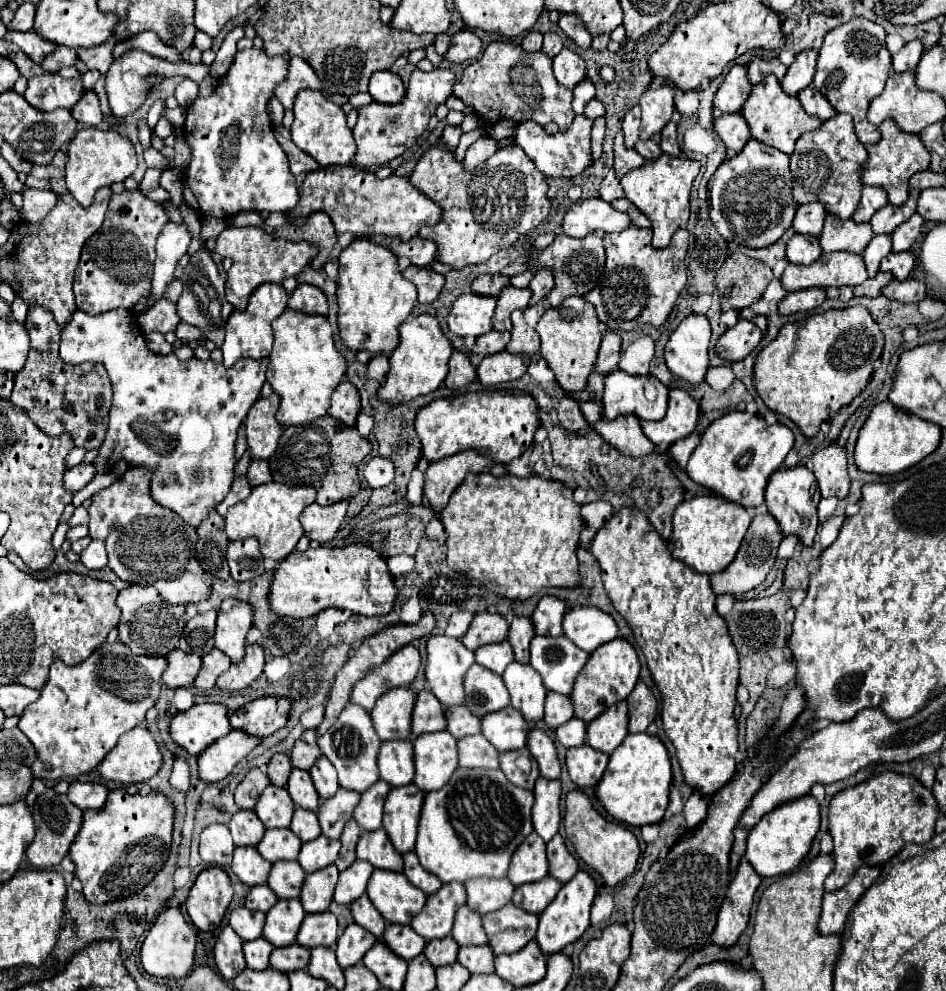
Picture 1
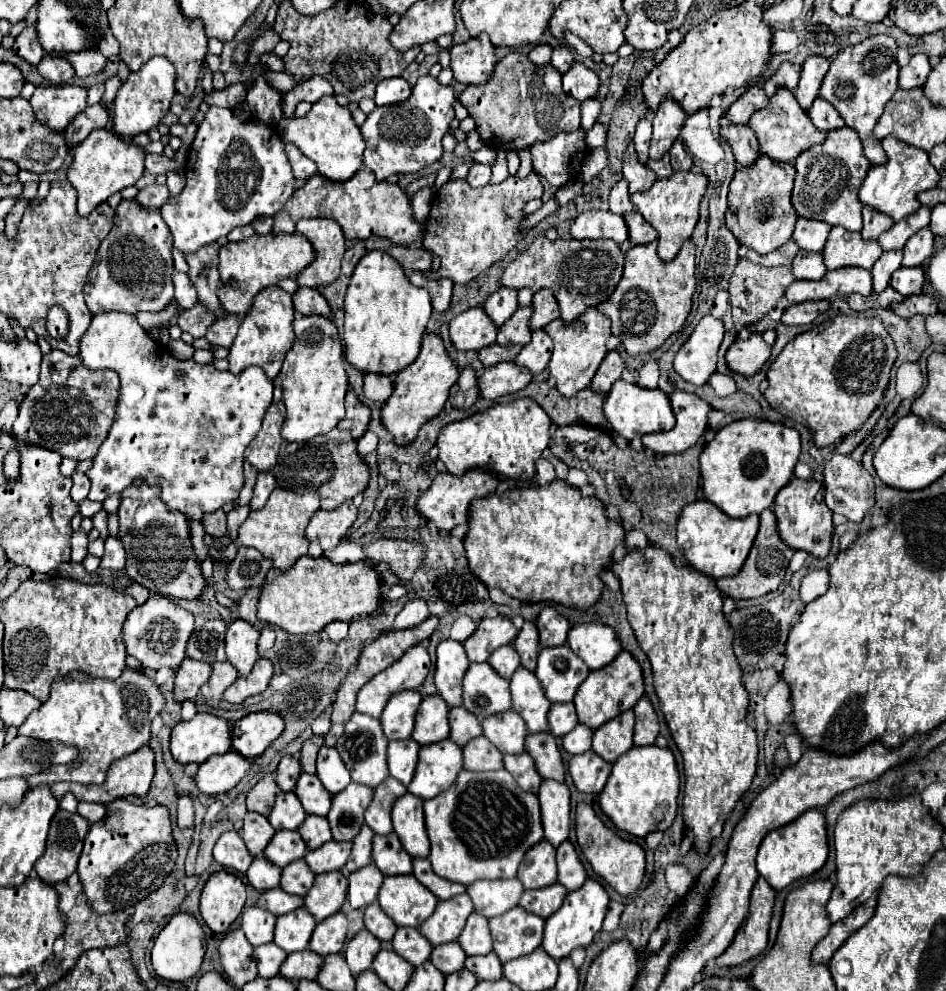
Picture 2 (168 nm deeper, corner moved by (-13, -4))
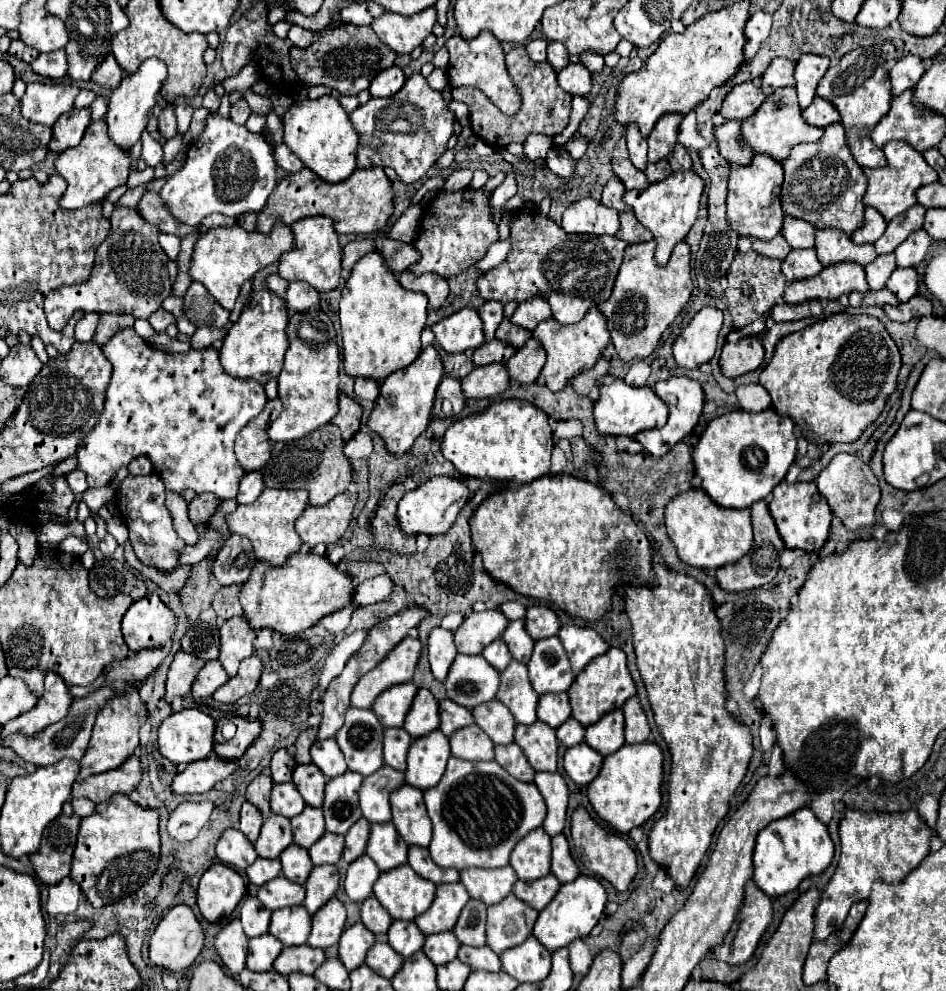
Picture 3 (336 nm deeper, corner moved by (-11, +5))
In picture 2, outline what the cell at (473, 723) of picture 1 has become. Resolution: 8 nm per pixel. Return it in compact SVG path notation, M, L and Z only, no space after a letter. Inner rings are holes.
M464 707L450 709L450 739L458 745L466 745L470 739L482 735L482 725Z

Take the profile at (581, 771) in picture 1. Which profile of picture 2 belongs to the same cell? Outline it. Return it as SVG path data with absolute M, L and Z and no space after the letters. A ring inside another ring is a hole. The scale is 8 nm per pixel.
M586 751L582 755L574 755L568 767L574 785L584 793L600 793L606 785L612 763L598 757L594 751Z

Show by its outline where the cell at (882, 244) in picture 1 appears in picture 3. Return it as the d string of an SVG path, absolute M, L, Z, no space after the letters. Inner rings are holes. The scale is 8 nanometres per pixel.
M884 254L878 256L874 262L870 262L868 266L864 266L866 270L866 280L870 284L870 290L882 290L886 286L886 280L890 278L890 274L894 272L896 262L894 262L894 254Z

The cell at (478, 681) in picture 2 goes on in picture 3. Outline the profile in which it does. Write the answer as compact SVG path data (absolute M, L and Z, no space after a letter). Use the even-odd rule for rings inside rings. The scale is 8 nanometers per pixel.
M458 654L446 676L446 696L464 708L474 708L496 696L500 674L478 654Z

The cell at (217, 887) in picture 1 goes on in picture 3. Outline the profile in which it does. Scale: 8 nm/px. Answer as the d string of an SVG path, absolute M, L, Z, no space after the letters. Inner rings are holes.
M212 864L198 884L198 908L208 922L228 918L244 896L242 876L224 864Z

